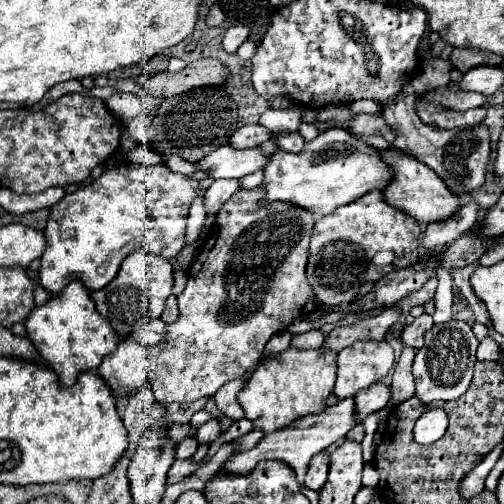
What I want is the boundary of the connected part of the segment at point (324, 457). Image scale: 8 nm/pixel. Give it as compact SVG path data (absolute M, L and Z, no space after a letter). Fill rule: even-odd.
M320 452L310 462L304 486L310 488L310 490L314 490L314 492L318 492L326 484L326 476L328 476L328 454Z

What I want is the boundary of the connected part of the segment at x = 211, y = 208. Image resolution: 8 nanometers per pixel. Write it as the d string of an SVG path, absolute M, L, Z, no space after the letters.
M214 180L214 184L206 190L204 204L206 204L206 220L208 226L214 226L218 210L228 202L228 198L238 190L236 180Z

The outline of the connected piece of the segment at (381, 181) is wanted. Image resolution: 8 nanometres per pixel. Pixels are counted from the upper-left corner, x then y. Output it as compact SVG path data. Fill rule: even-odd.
M332 128L318 134L312 142L306 142L298 154L284 154L278 150L270 156L264 166L262 204L268 206L272 202L288 202L324 216L370 190L382 190L390 178L392 168L380 160L376 148L366 146L342 128Z

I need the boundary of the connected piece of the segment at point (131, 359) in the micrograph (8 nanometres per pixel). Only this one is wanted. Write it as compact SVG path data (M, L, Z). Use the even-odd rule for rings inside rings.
M122 338L116 352L98 366L98 376L112 388L116 400L132 398L148 382L148 358L142 344Z

